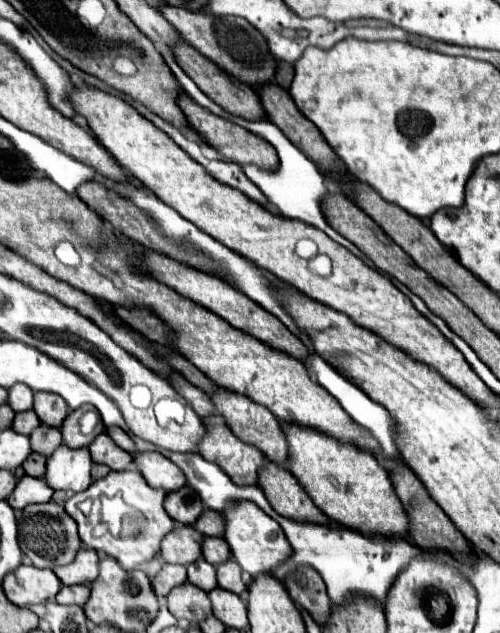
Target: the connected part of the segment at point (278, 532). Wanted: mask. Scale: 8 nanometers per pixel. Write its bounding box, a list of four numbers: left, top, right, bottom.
[224,503,290,577]

